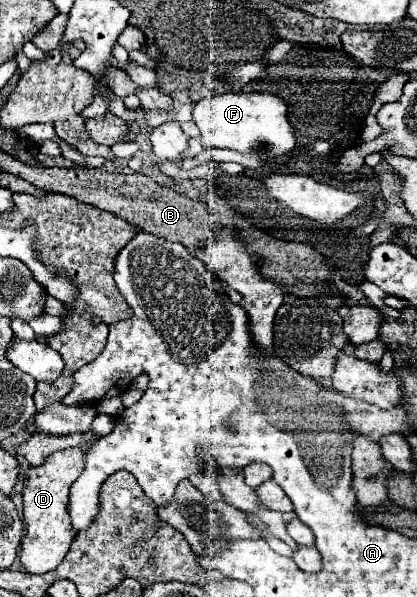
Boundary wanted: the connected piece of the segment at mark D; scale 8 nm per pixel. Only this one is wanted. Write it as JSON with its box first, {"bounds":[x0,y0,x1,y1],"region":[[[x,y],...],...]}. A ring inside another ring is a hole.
{"bounds":[21,448,85,574],"region":[[[69,448],[47,456],[41,466],[29,466],[23,482],[23,518],[27,534],[21,540],[21,566],[31,574],[44,574],[57,568],[69,552],[75,536],[67,512],[69,488],[85,466],[85,448]]]}

